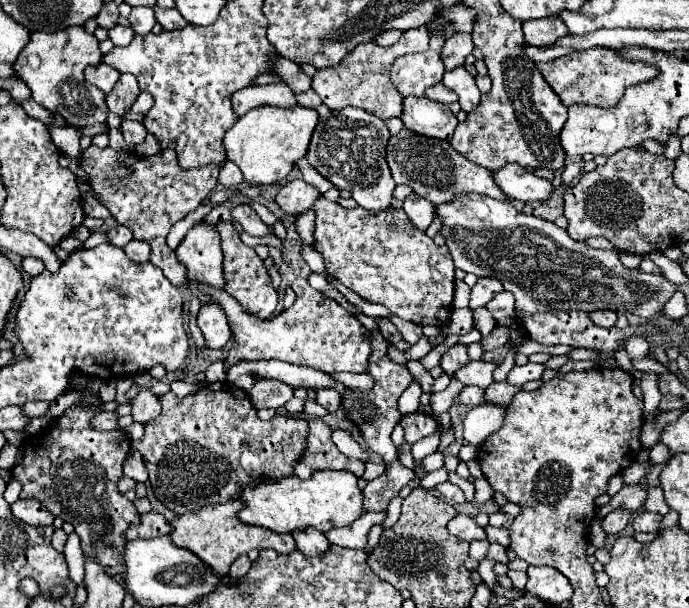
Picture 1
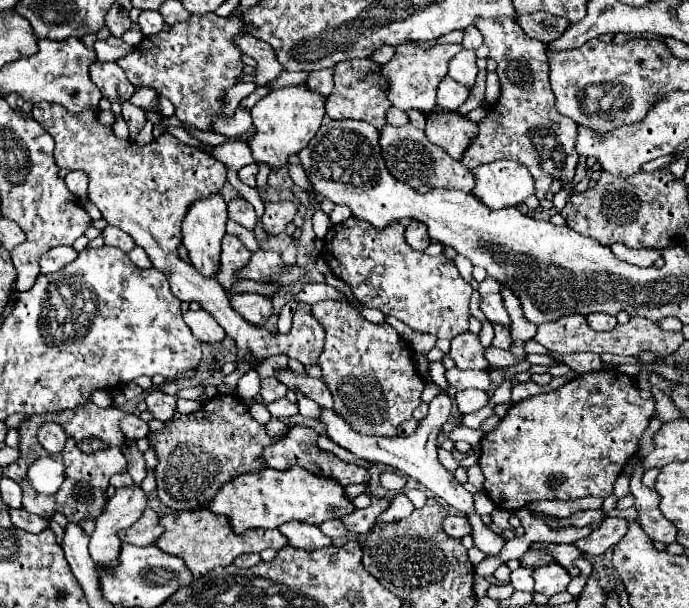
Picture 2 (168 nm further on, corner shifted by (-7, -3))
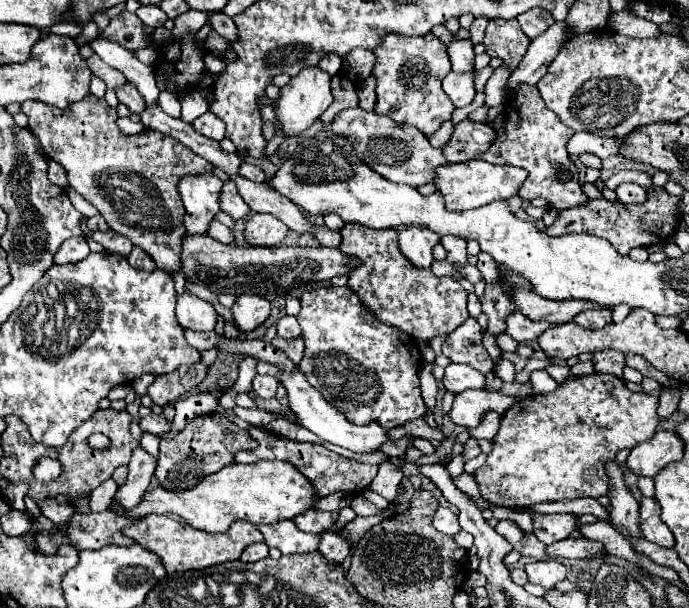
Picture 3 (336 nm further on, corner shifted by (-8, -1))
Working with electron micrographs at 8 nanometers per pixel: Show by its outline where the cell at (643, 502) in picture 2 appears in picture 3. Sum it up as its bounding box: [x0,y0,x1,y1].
[639,497,673,547]

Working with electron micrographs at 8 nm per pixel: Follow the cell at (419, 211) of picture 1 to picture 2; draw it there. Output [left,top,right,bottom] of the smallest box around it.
[406,219,430,251]

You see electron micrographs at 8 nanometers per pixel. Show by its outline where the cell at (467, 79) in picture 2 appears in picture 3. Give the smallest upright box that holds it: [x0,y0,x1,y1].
[447,37,475,73]

